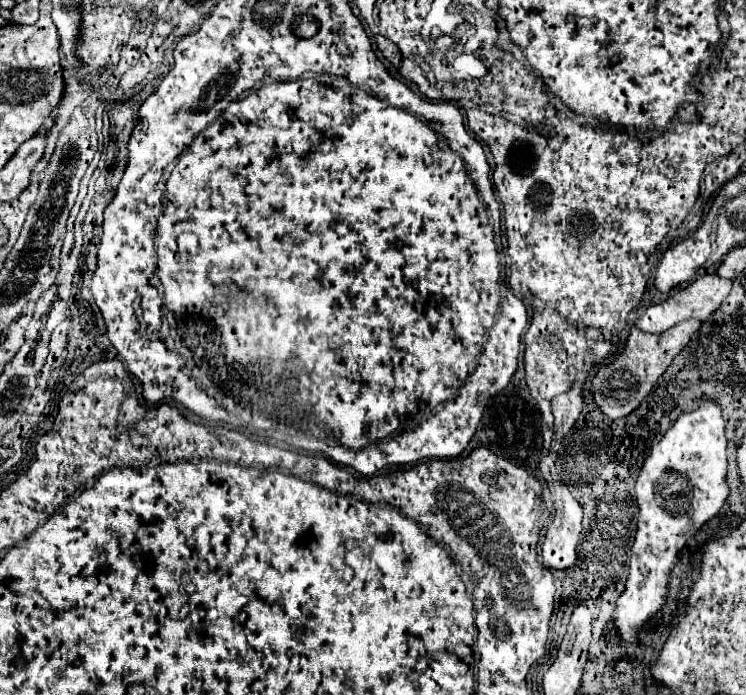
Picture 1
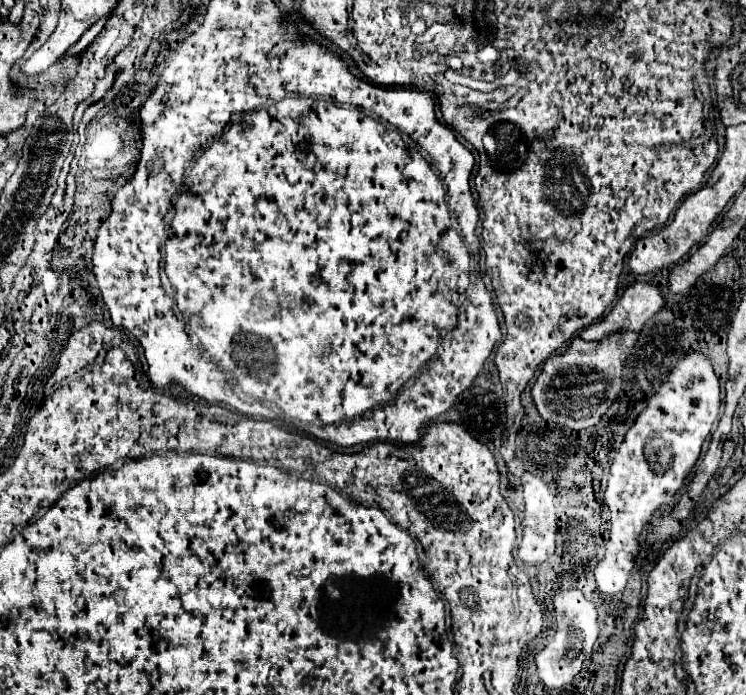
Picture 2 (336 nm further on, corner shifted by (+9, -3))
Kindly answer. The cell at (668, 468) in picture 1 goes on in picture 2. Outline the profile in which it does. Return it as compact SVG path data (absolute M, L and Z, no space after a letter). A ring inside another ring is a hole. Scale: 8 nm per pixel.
M690 349L670 369L666 383L662 383L660 391L648 399L648 407L628 429L612 461L608 487L604 491L608 507L626 511L626 519L620 519L620 527L624 525L626 529L616 531L612 543L608 543L608 553L602 565L596 565L594 569L594 579L602 595L618 595L626 587L628 573L632 571L640 549L638 537L642 527L650 523L652 513L658 507L674 503L674 493L684 485L692 471L706 435L711 433L718 420L721 405L721 385L710 359L698 349Z

